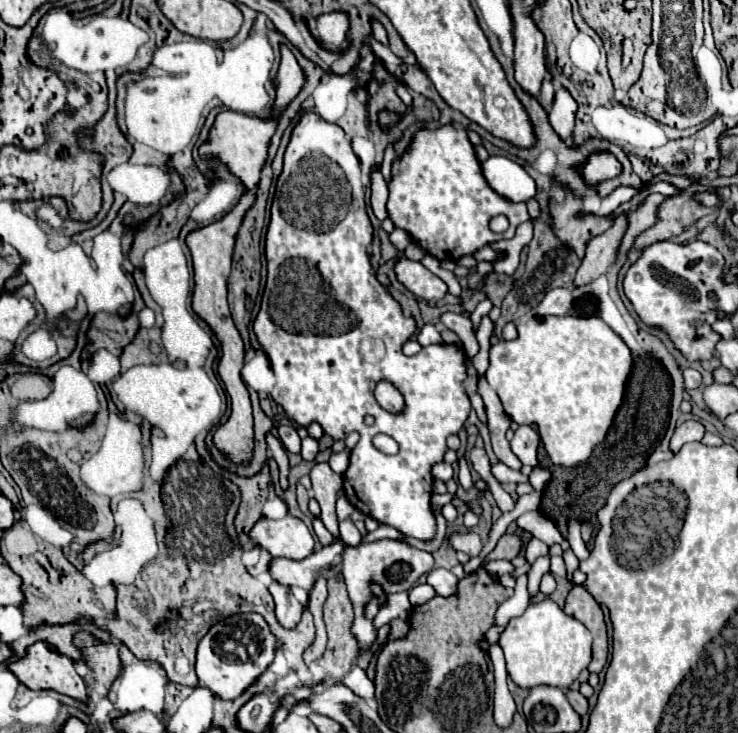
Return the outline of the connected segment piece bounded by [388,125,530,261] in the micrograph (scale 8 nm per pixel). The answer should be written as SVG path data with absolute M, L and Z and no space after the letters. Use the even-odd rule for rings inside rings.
M442 125L438 129L428 129L422 127L420 131L414 133L408 149L394 161L392 171L404 171L404 181L390 181L390 219L394 221L396 229L404 229L414 243L418 243L420 247L426 249L426 253L430 253L436 259L460 259L464 255L474 253L476 249L498 241L498 239L510 239L514 237L514 231L520 223L528 221L530 215L526 211L526 203L512 203L506 201L504 197L500 197L496 191L492 191L486 183L486 179L482 181L482 169L480 163L474 155L474 147L466 135L466 131L460 127L452 127L452 125ZM496 215L506 215L510 221L508 231L504 233L494 233L490 231L488 223L492 217Z

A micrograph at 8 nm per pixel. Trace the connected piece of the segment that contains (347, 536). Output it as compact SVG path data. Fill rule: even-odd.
M346 519L340 523L340 537L350 545L358 545L362 539L362 533L356 529L356 525L350 519Z

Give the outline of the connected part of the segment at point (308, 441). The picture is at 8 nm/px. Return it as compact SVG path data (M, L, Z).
M311 437L302 439L300 454L304 460L314 462L318 452L319 445L317 440Z

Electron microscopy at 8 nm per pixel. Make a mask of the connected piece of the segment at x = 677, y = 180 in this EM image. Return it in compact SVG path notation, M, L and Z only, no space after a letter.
M662 173L660 175L655 176L650 181L650 184L653 185L659 181L668 182L669 184L682 190L687 189L693 183L690 179L688 179L688 177L684 177L683 175L676 176L676 175L670 175L668 173Z

